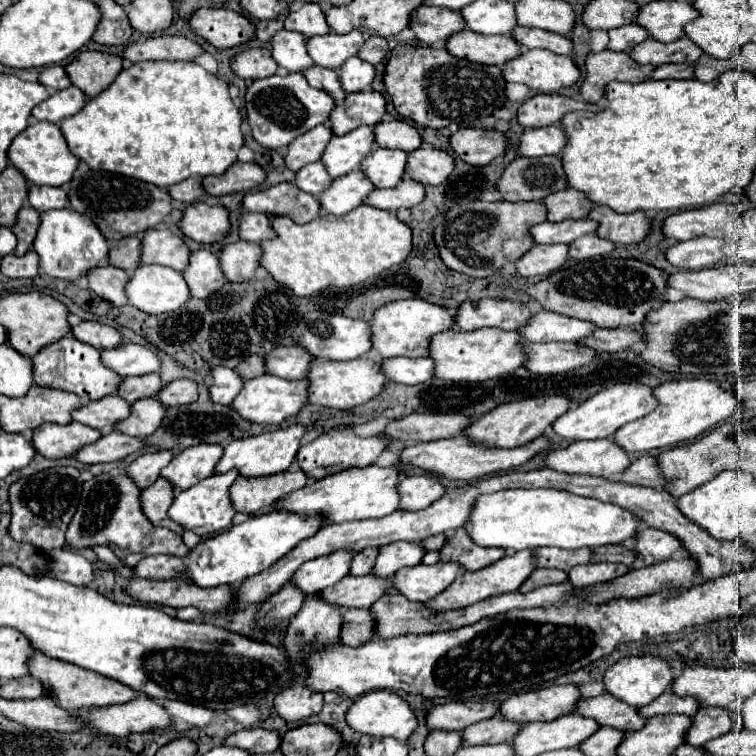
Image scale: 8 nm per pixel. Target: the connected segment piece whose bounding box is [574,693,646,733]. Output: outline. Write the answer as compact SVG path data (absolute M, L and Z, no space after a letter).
M602 693L598 697L590 697L590 699L580 699L574 707L574 713L582 715L582 717L590 717L596 719L596 723L630 733L640 729L646 719L642 719L636 713L636 707L628 705L628 703L620 703L616 701L616 697Z

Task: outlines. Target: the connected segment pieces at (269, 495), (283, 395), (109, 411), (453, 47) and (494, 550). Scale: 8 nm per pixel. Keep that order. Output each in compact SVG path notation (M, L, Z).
M288 469L276 475L264 475L256 479L238 477L230 487L230 497L234 501L236 511L240 513L256 513L264 507L274 505L284 495L298 491L306 485L306 475L300 469Z
M262 375L256 379L244 381L244 391L230 403L230 407L238 413L244 415L250 423L260 423L260 425L278 425L288 417L294 417L304 405L306 405L306 389L308 383L304 379L300 381L286 381L280 377L272 375Z
M108 395L108 399L98 399L72 411L72 419L88 427L106 431L112 429L114 423L118 423L120 419L126 419L128 413L130 405L124 399L120 399L118 395Z
M460 31L446 41L446 51L458 59L468 59L480 65L504 65L520 55L520 45L510 35L478 35L472 31Z
M462 527L442 547L440 561L458 561L466 569L476 571L476 569L482 569L482 567L498 561L502 555L504 555L504 549L500 549L500 547L490 547L490 549L476 547L476 543L472 543L472 539L468 539L468 535L464 535L464 527Z

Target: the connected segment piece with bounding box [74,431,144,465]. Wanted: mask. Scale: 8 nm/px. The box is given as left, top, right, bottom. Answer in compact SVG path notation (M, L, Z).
M112 431L108 435L102 435L96 443L84 445L74 457L80 463L94 465L94 463L106 463L106 461L124 459L124 457L128 457L130 453L134 453L134 451L138 451L142 447L144 447L142 439L128 437L128 435L122 435L118 431Z

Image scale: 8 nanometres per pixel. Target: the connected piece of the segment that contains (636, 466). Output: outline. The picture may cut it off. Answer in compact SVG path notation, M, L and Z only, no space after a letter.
M652 455L636 459L618 479L630 485L644 485L644 487L654 487L654 489L664 489L668 485L664 475L660 473L658 459Z

